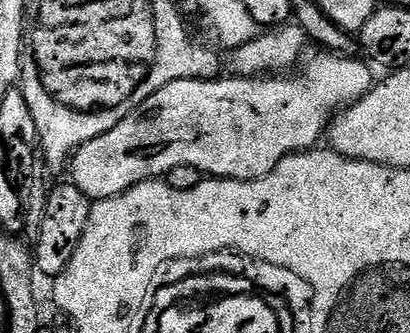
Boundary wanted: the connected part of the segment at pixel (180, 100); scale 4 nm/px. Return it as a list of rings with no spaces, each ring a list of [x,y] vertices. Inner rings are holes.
[[[326,50],[316,53],[311,61],[308,59],[302,65],[304,68],[300,76],[292,75],[290,78],[271,74],[266,78],[250,80],[232,76],[218,80],[204,78],[169,82],[117,126],[113,126],[113,130],[82,144],[75,151],[69,162],[70,183],[76,184],[94,202],[120,196],[146,180],[166,177],[167,172],[177,166],[193,166],[207,178],[263,179],[292,152],[305,152],[316,147],[322,136],[324,139],[333,117],[350,104],[356,104],[373,87],[370,63],[362,59],[351,60],[355,58]]]

